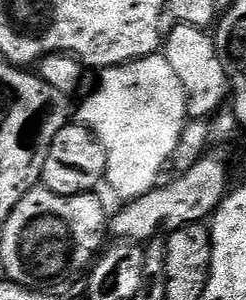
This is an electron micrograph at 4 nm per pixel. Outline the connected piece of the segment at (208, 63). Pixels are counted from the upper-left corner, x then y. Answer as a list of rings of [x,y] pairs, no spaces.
[[[175,23],[172,28],[172,31],[168,35],[166,32],[165,35],[165,54],[185,93],[187,114],[191,119],[207,119],[217,107],[222,103],[224,106],[229,99],[225,69],[221,65],[214,38],[202,27]]]

